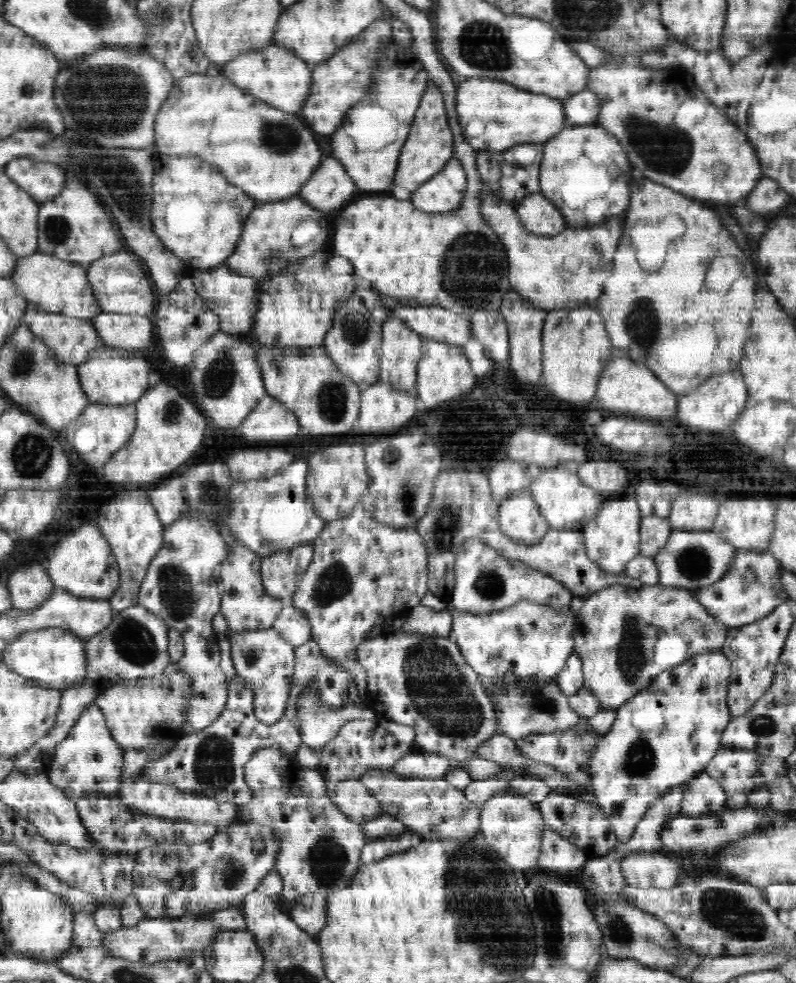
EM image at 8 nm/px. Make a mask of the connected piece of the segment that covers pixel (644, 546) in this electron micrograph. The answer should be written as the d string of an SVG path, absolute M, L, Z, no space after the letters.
M649 516L641 518L639 530L639 554L645 557L653 557L667 543L670 533L673 531L667 518Z

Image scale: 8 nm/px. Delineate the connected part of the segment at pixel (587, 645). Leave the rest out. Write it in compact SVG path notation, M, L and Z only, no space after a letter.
M613 585L595 593L584 602L580 614L576 616L574 650L583 664L583 688L590 689L598 697L599 710L618 710L622 704L646 690L661 672L682 664L690 657L702 653L720 651L726 642L729 627L723 626L694 598L687 589L676 589L658 585L643 585L638 589L628 589Z

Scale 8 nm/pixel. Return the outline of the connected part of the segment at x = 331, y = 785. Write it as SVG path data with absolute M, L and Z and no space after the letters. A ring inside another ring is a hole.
M358 779L340 782L326 781L326 795L358 825L364 824L366 820L382 812L378 800L368 793L362 781Z

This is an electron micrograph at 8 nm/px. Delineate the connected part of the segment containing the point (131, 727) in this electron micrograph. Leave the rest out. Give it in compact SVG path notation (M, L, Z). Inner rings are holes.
M170 663L162 675L121 681L106 687L95 698L105 716L113 739L125 750L150 750L160 742L173 742L181 736L184 708L190 697L190 678Z

